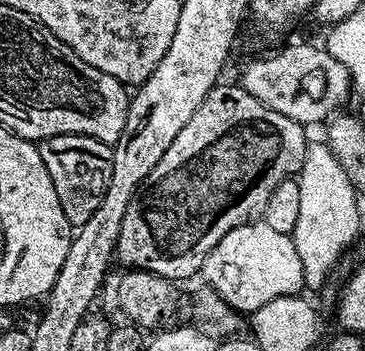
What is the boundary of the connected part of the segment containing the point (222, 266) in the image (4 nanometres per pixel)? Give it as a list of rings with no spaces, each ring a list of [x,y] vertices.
[[[263,219],[250,221],[247,225],[233,227],[213,251],[205,259],[201,270],[201,277],[207,280],[206,284],[214,289],[219,297],[225,299],[231,308],[243,315],[255,313],[265,303],[273,303],[278,297],[293,297],[304,292],[303,268],[301,267],[301,255],[297,255],[297,247],[293,243],[291,234],[282,234],[271,227]]]

